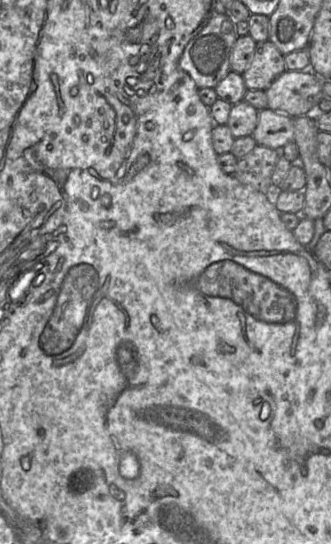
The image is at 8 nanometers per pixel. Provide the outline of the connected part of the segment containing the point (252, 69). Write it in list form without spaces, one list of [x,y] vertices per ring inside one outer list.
[[[267,39],[257,42],[253,59],[242,75],[248,89],[267,90],[286,70],[285,55]]]

